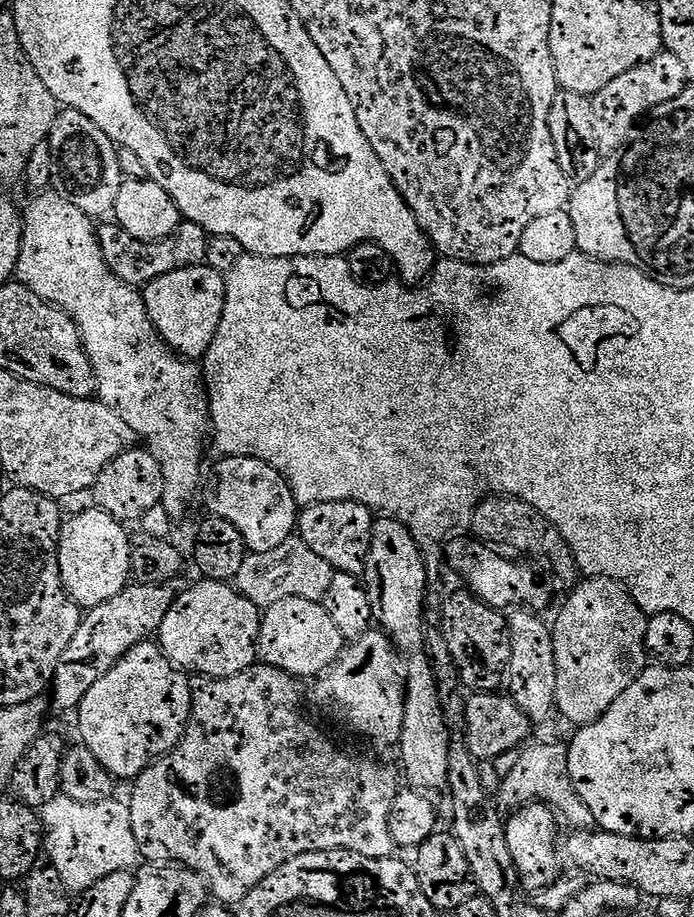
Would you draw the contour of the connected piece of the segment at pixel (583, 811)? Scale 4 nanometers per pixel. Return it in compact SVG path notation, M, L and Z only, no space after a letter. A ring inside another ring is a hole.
M565 743L536 744L525 747L513 764L500 788L499 801L509 808L521 808L531 803L545 803L578 830L588 830L595 825L595 816L576 792L569 774L569 752ZM567 819L567 820L566 820Z

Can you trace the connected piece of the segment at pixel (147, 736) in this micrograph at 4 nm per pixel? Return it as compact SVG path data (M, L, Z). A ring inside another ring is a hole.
M145 642L134 646L134 650L127 652L105 676L90 686L90 694L86 694L78 709L79 716L82 744L117 781L132 782L143 768L171 752L183 740L188 719L192 717L192 686L189 677L168 661L159 643Z

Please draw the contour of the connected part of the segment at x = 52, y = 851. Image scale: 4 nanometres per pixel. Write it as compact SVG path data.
M61 794L46 802L39 813L44 824L43 851L47 861L58 870L69 894L82 894L102 882L102 878L110 878L110 874L137 867L136 860L141 859L141 854L134 838L132 815L128 804L120 798L87 804Z

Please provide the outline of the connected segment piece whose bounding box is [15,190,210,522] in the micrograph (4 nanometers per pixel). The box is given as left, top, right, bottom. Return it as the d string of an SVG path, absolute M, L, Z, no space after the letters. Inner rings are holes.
M45 191L23 213L24 242L20 245L20 257L15 279L27 284L29 290L38 294L49 304L55 304L80 327L80 337L92 368L96 372L99 399L112 405L130 422L130 428L146 445L149 452L162 466L164 479L164 508L173 521L180 522L196 487L201 487L200 467L204 460L204 435L210 432L208 415L208 390L204 387L204 374L199 363L185 358L161 338L152 325L144 305L141 289L135 284L122 282L104 260L93 217L86 215L67 195L55 196Z

